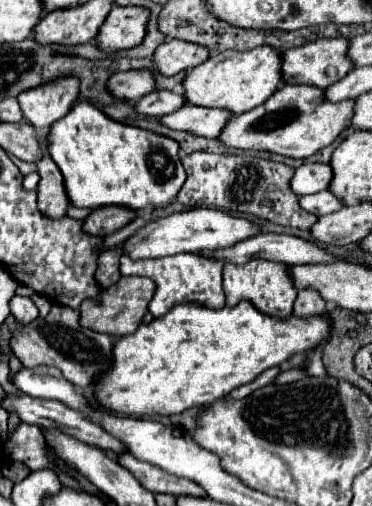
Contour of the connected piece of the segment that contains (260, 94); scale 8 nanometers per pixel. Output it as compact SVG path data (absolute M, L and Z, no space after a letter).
M258 46L248 52L224 50L192 68L184 78L184 98L192 106L204 108L224 108L232 114L248 112L264 104L276 90L280 82L280 52L270 46Z

